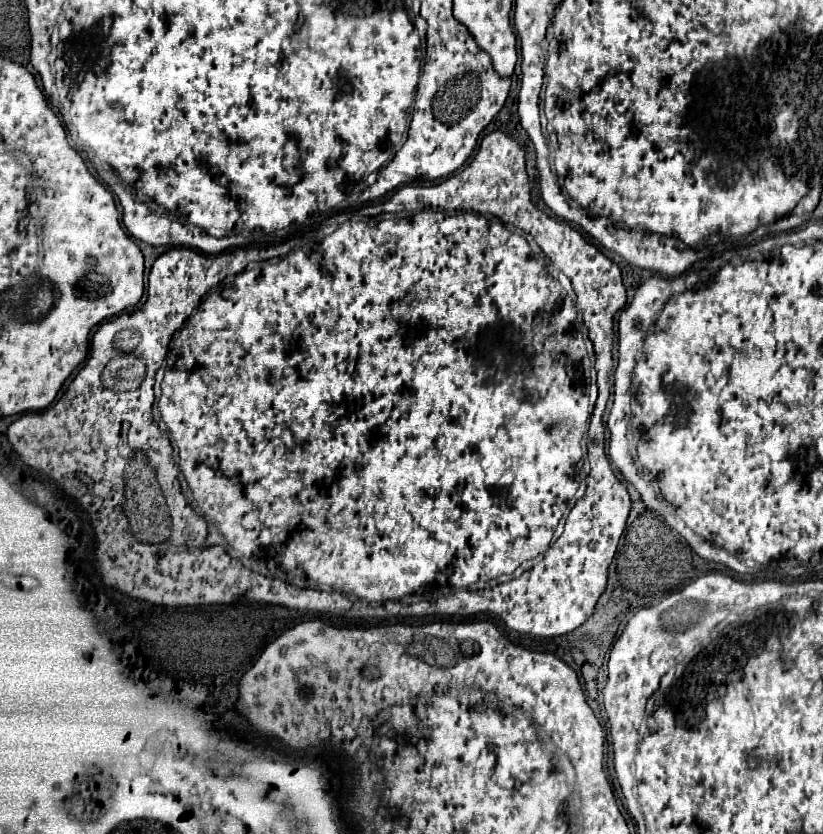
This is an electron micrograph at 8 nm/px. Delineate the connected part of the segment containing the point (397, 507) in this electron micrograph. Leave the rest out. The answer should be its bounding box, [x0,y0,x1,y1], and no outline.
[6,130,631,638]

